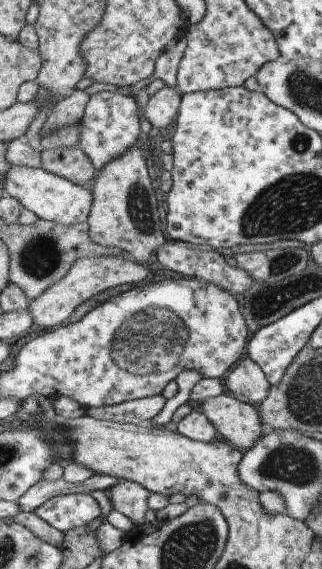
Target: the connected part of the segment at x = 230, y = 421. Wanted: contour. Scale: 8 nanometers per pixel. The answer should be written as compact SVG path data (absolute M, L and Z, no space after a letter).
M219 395L202 399L198 411L209 420L224 441L240 451L251 447L261 435L258 410L233 395Z

